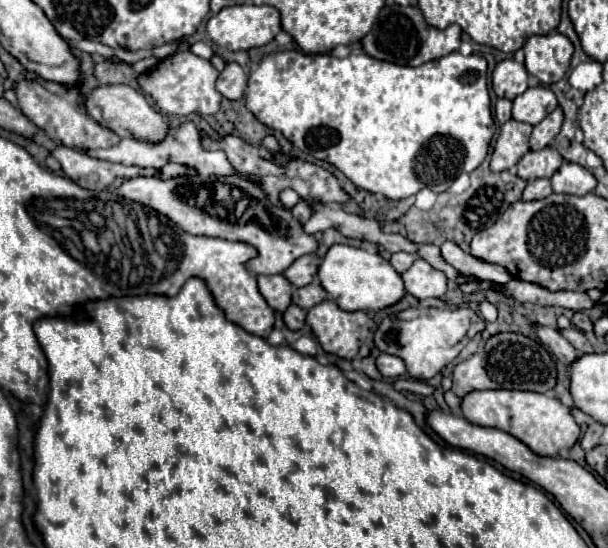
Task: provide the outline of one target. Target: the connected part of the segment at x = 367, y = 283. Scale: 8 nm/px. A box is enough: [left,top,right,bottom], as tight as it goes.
[318,245,406,311]

